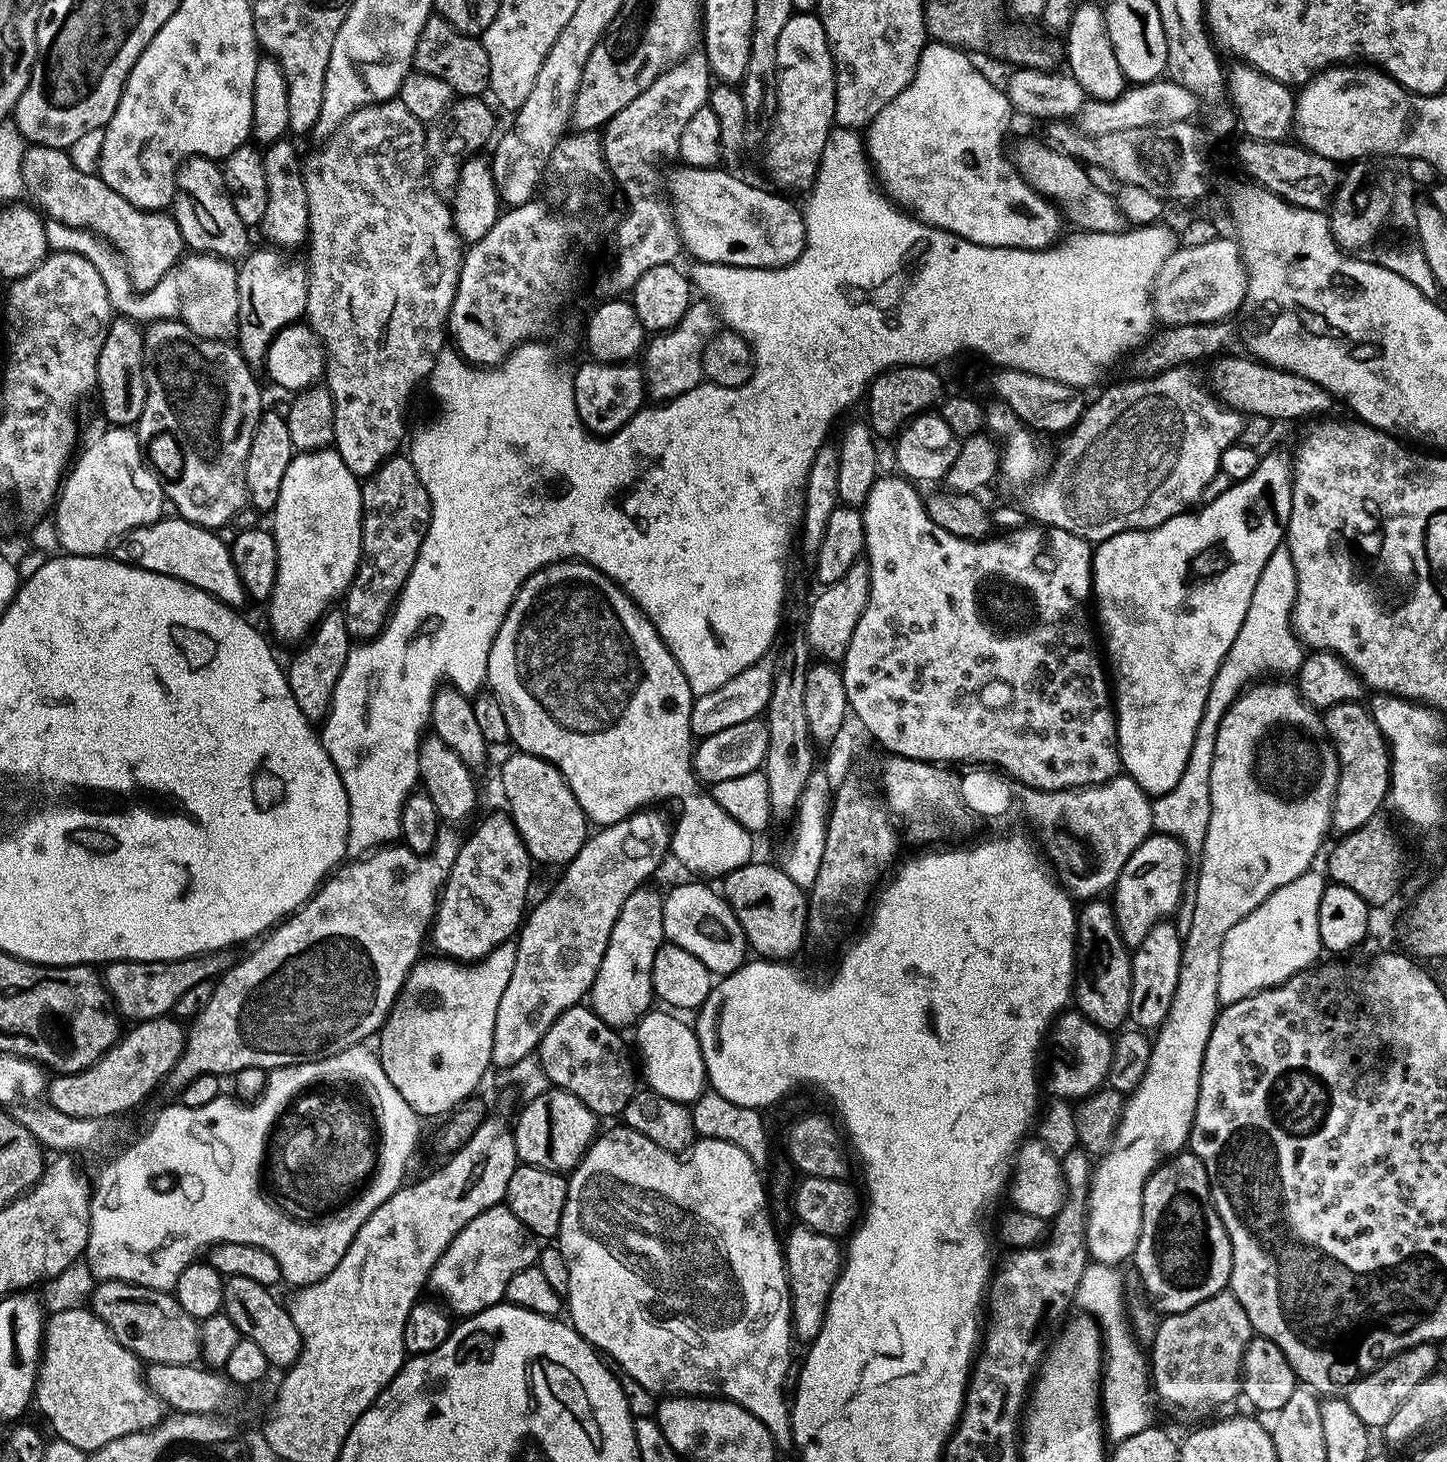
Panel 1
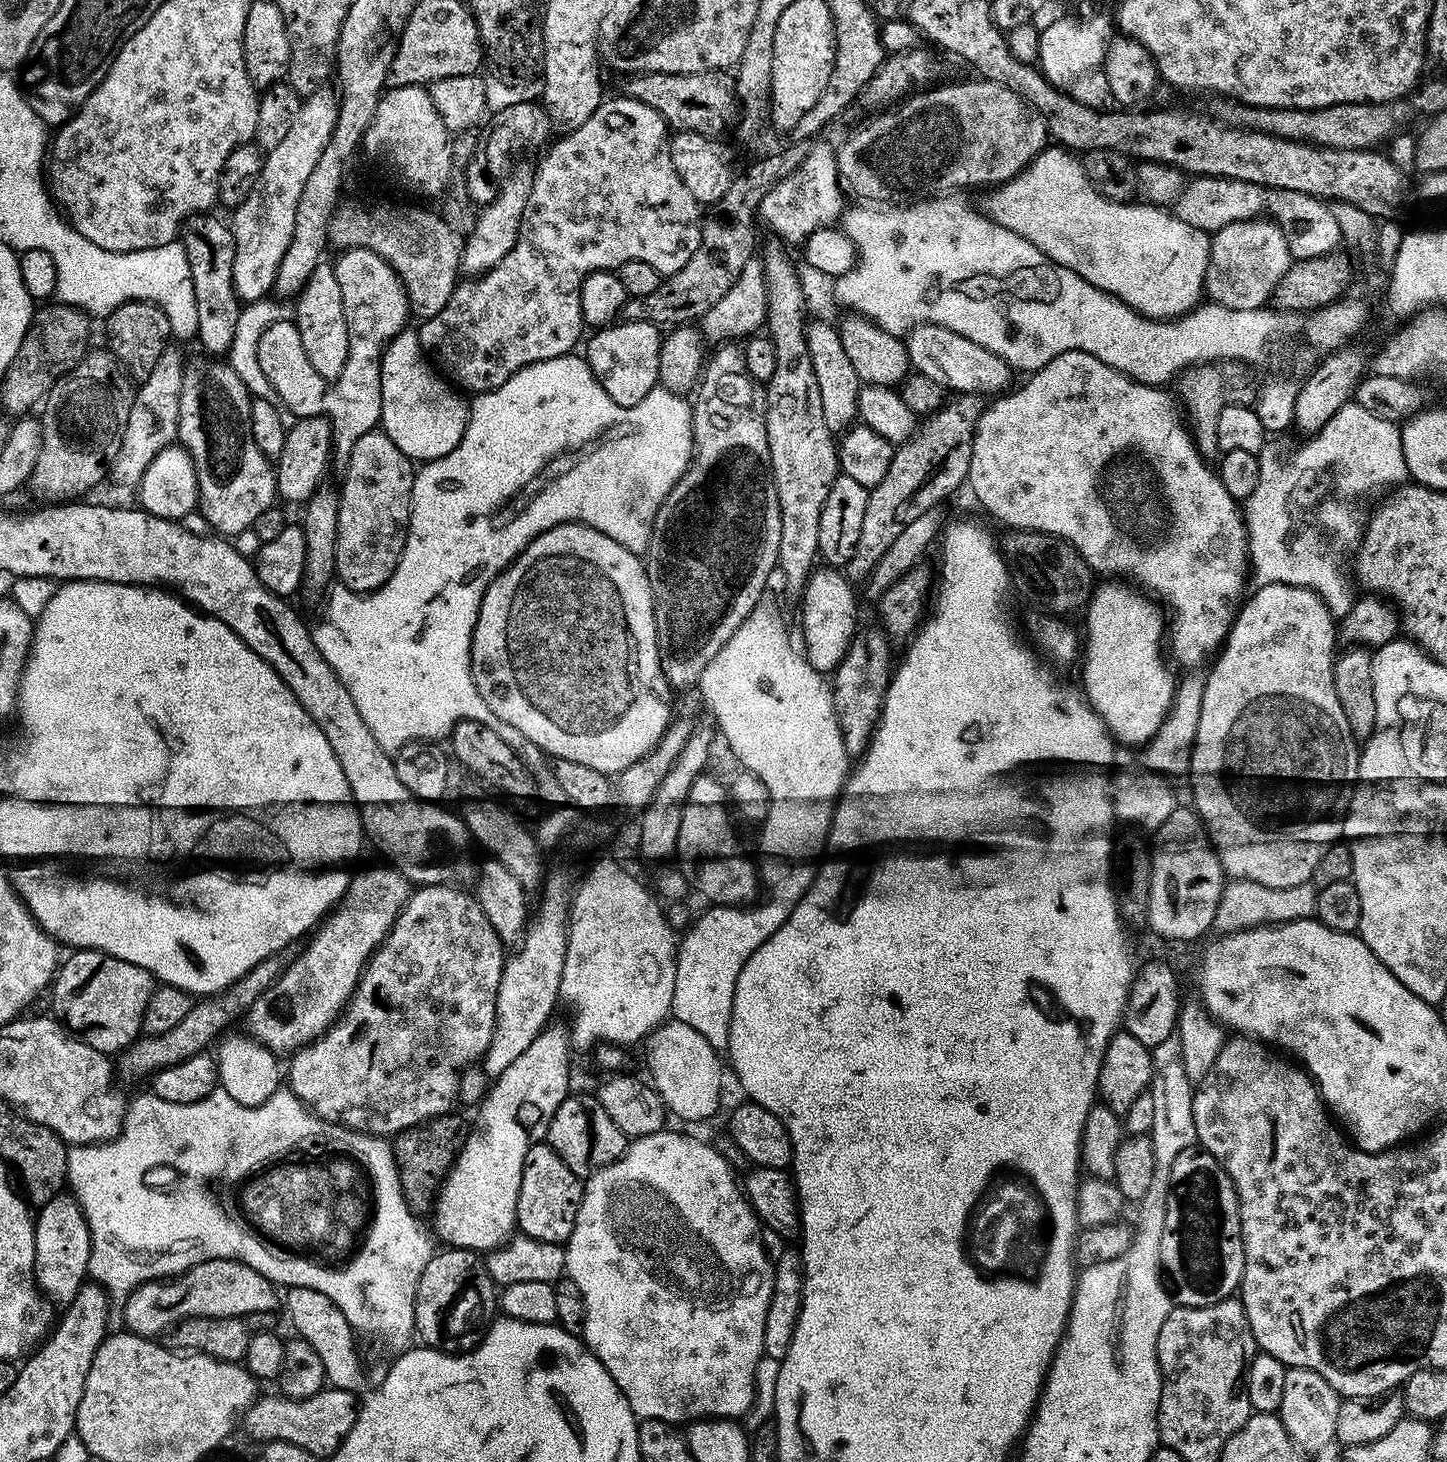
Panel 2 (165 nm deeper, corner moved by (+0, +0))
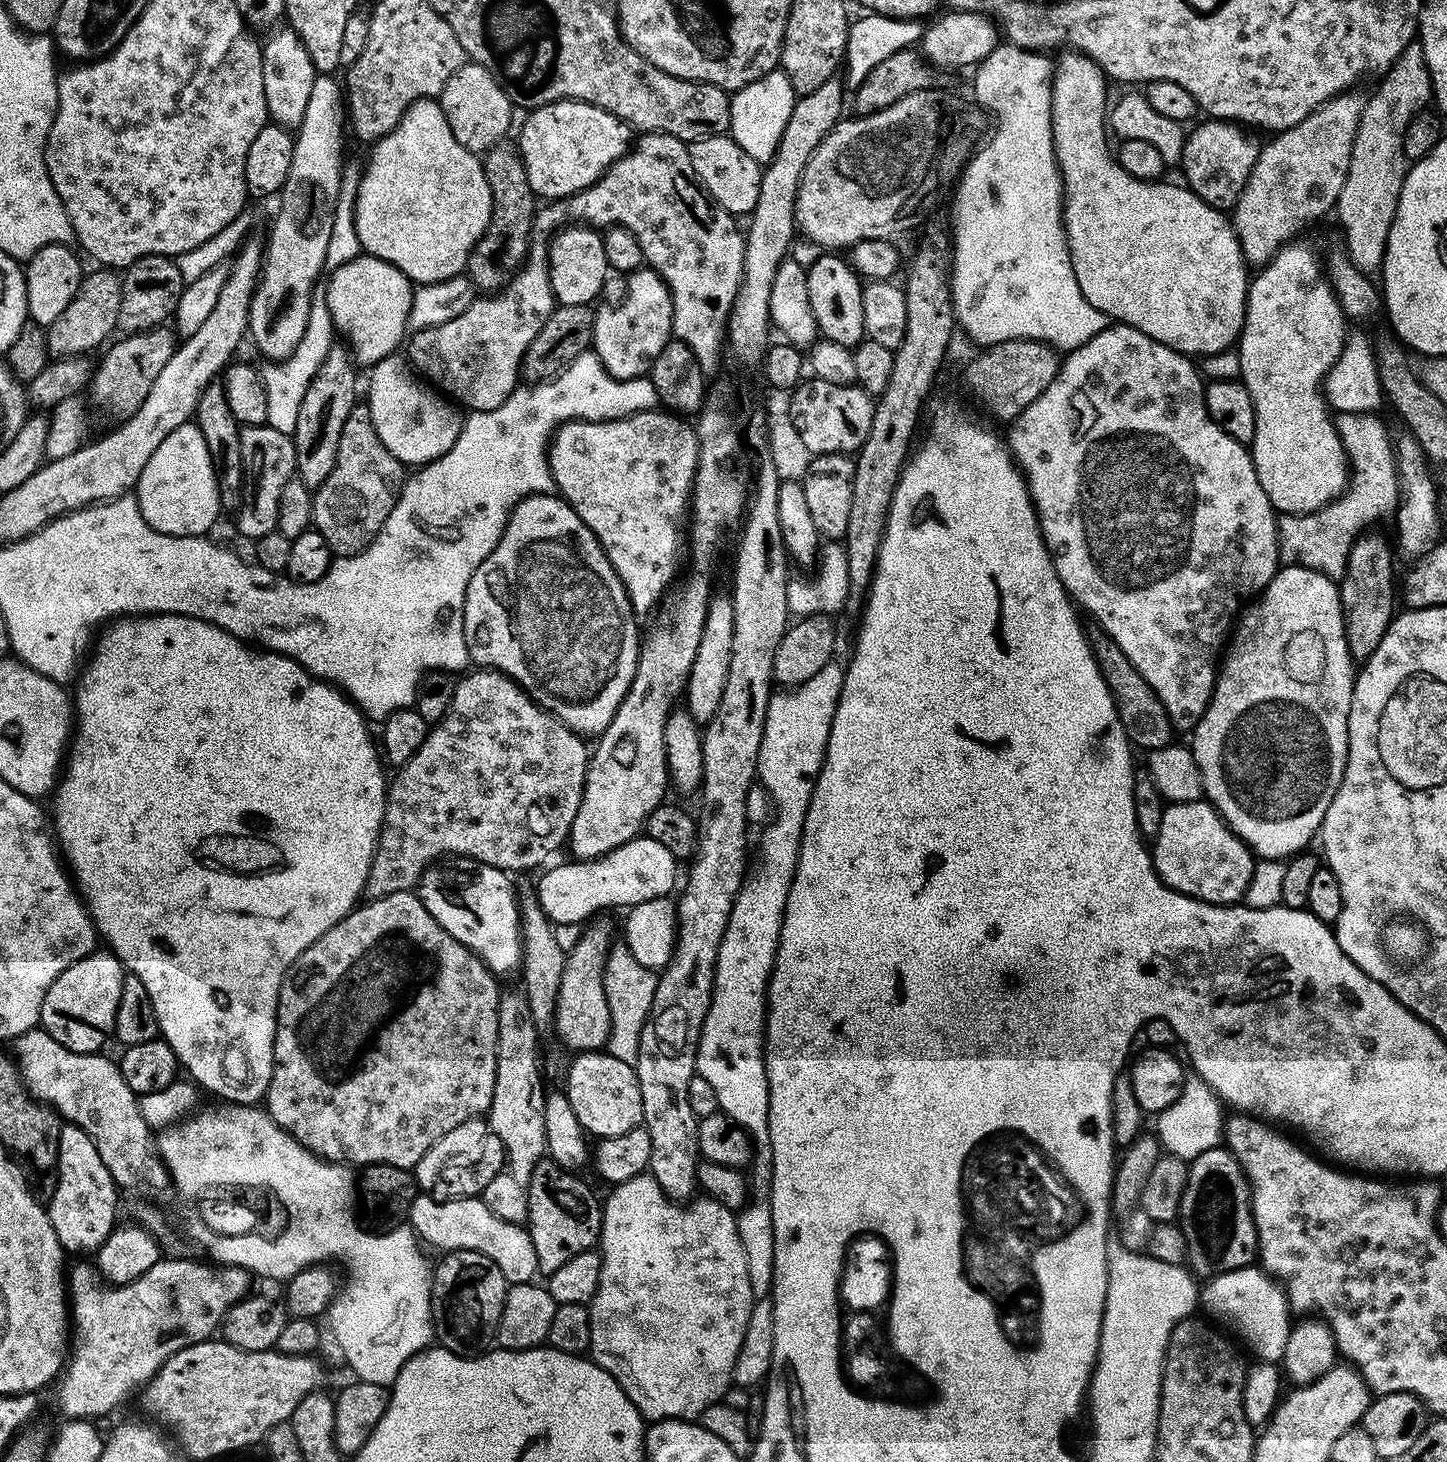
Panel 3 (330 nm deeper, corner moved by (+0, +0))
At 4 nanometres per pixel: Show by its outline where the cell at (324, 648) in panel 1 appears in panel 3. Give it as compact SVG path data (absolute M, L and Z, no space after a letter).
M333 343L318 374L306 386L302 407L298 409L298 426L294 426L292 441L296 447L296 476L309 490L317 490L326 482L330 470L338 462L338 442L342 442L342 426L350 418L350 410L358 402L356 396L358 365L353 353L343 343Z

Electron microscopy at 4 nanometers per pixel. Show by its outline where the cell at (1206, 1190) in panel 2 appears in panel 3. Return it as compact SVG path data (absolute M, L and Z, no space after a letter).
M1224 1146L1206 1150L1190 1164L1178 1217L1188 1247L1187 1267L1203 1278L1249 1267L1257 1259L1258 1249L1252 1217L1252 1189L1240 1164Z

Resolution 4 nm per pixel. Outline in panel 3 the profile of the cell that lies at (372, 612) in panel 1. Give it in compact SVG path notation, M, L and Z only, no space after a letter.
M357 402L354 410L350 410L350 418L346 418L346 426L342 426L338 462L312 497L312 523L315 531L326 538L333 554L355 556L372 543L400 499L405 479L405 465L382 446L382 438L378 438L378 430L374 430L367 403Z

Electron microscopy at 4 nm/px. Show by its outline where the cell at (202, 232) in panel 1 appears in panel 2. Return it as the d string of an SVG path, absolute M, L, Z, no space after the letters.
M201 214L187 225L182 236L186 256L190 262L190 278L194 282L194 294L198 306L198 330L196 336L202 347L213 357L220 358L231 349L232 339L236 333L236 323L240 317L241 305L234 290L234 250L236 249L236 234L231 223L219 220L216 214Z

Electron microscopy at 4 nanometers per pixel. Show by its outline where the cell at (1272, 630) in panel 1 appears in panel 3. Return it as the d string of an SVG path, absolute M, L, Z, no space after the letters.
M1345 412L1335 417L1336 428L1348 452L1350 483L1337 500L1316 512L1279 517L1281 561L1313 568L1323 576L1343 577L1348 557L1361 539L1360 531L1370 527L1379 516L1388 516L1392 511L1393 515L1397 511L1402 489L1396 471L1396 449L1393 437L1388 437L1387 426L1378 417L1371 412Z

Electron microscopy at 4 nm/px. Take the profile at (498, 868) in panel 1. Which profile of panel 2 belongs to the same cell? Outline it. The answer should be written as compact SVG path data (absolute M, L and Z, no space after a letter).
M425 884L417 887L404 901L404 908L388 931L388 937L368 959L368 965L360 975L360 984L356 987L356 993L348 1001L348 1006L340 1019L323 1036L291 1053L292 1065L289 1068L287 1065L286 1068L287 1087L321 1120L329 1120L331 1124L341 1124L343 1128L353 1128L355 1132L365 1132L368 1136L395 1138L409 1128L419 1128L429 1120L449 1115L455 1109L452 1107L458 1104L462 1073L471 1069L492 1044L496 1025L496 999L505 959L506 946L501 943L494 926L490 926L490 918L486 918L475 895L468 893L467 896L464 890L450 884Z

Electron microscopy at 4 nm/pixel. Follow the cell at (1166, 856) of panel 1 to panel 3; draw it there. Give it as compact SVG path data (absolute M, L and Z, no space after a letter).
M1204 798L1182 804L1169 803L1162 814L1162 827L1154 837L1150 851L1152 864L1166 887L1174 892L1182 893L1183 896L1192 896L1195 900L1201 900L1207 904L1239 905L1250 886L1258 863L1252 849L1234 835L1228 823Z

